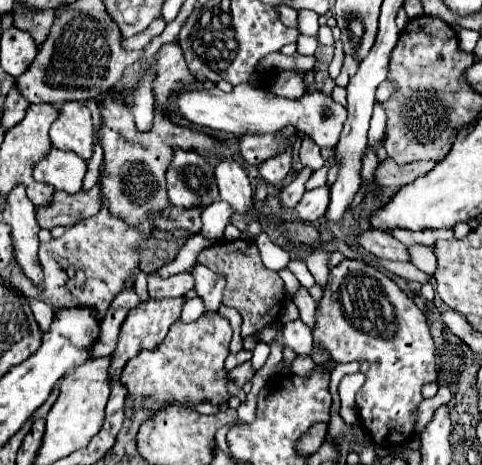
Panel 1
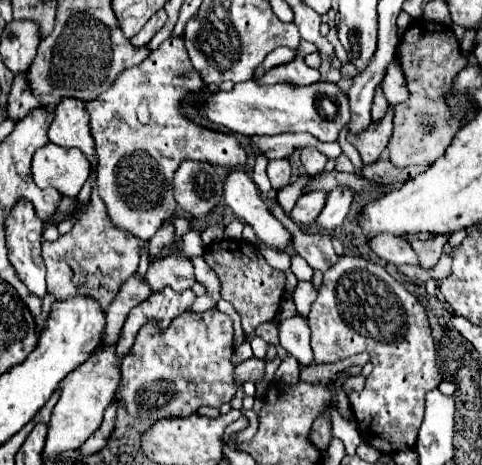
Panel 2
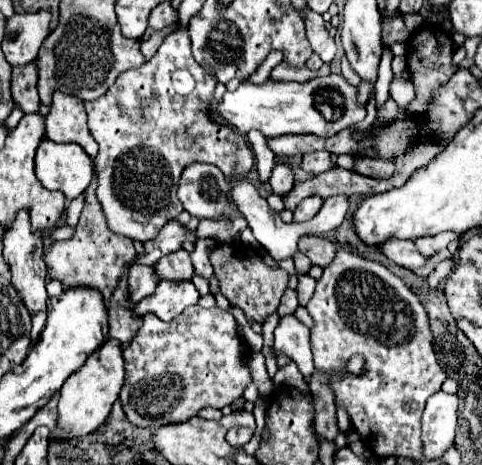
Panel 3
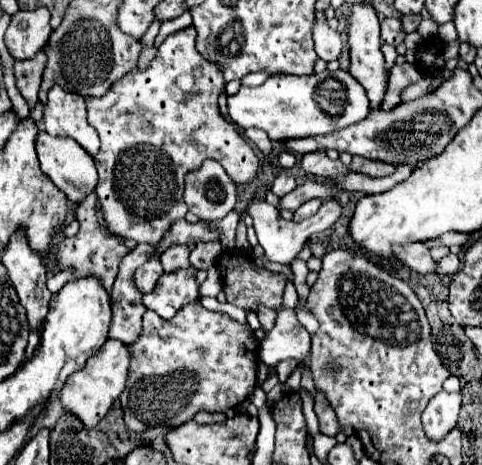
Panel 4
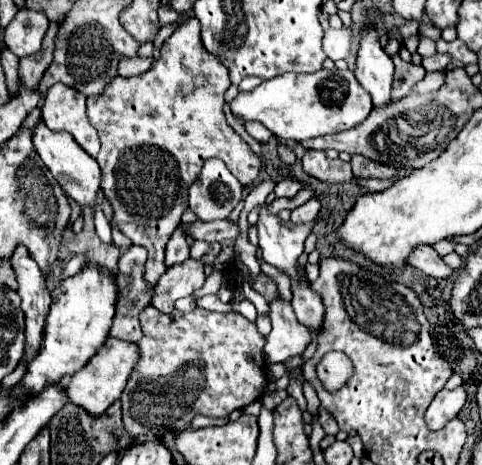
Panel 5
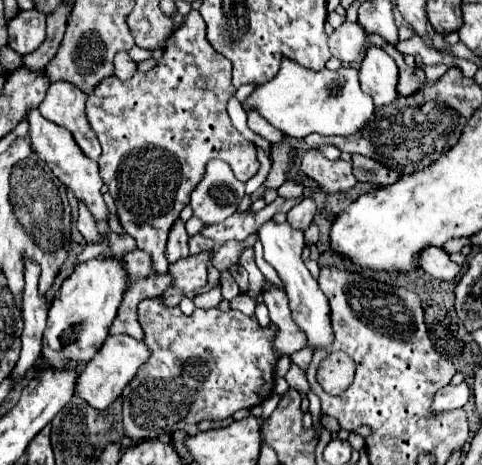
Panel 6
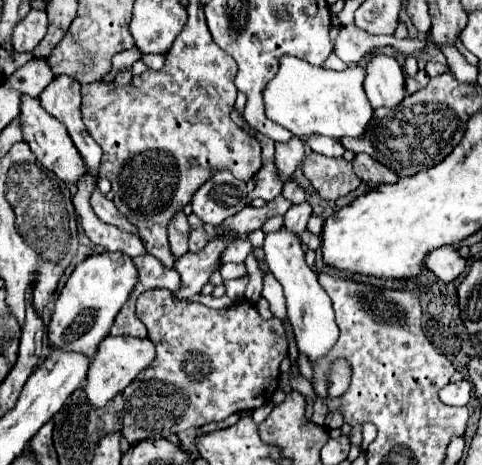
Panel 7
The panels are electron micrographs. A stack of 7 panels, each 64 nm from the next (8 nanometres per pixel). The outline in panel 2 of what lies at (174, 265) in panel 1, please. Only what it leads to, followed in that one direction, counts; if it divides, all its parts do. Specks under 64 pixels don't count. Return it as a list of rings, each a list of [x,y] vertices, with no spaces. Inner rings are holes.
[[[193,229],[182,237],[181,252],[191,260],[193,257],[200,256],[204,253],[204,247],[200,246],[200,232]]]

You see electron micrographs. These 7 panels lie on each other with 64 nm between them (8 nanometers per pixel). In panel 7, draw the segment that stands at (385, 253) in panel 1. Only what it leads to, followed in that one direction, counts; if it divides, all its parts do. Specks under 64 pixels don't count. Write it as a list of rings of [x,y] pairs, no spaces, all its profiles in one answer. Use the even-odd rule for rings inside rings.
[[[444,246],[444,248],[432,250],[428,254],[424,266],[432,274],[436,274],[440,280],[452,282],[454,278],[458,278],[466,270],[466,260],[452,246]]]

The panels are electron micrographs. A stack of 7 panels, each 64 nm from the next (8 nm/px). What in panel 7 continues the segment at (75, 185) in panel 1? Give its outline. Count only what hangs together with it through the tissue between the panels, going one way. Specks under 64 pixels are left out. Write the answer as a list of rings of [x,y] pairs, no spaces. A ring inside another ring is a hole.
[[[24,96],[22,98],[22,112],[20,112],[20,124],[22,124],[22,132],[24,132],[24,140],[30,144],[30,150],[36,154],[36,158],[48,168],[52,170],[60,180],[70,182],[70,184],[78,184],[86,174],[88,168],[84,164],[84,160],[80,160],[80,154],[76,152],[76,146],[72,144],[72,138],[68,136],[68,130],[64,128],[64,124],[60,124],[58,120],[54,120],[54,116],[50,116],[42,106],[40,100]],[[98,186],[94,188],[94,192],[92,192],[92,196],[90,196],[90,204],[92,204],[94,214],[96,214],[102,222],[106,222],[106,224],[114,224],[114,226],[118,226],[118,228],[124,230],[124,232],[132,232],[132,234],[136,234],[136,228],[130,226],[130,222],[116,210],[114,202],[110,202],[110,200],[104,198],[104,194],[98,190]]]

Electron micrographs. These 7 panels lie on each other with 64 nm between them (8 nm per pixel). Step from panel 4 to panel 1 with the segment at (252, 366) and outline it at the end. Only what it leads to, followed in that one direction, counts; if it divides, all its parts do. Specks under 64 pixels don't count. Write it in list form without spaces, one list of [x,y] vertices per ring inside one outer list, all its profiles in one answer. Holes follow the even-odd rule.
[[[204,314],[192,324],[176,320],[154,352],[142,350],[122,372],[122,384],[128,388],[134,406],[148,408],[150,414],[154,414],[166,406],[166,402],[196,406],[202,400],[210,400],[212,404],[224,404],[228,400],[224,360],[230,354],[230,338],[230,322],[220,314]]]

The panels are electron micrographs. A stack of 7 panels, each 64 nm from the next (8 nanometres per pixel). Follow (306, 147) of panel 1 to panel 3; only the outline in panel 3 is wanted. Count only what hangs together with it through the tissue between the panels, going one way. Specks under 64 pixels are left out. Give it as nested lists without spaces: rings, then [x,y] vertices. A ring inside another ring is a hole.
[[[310,152],[302,158],[302,170],[316,176],[320,172],[326,172],[334,168],[332,166],[332,160],[330,160],[330,154],[328,152]]]

